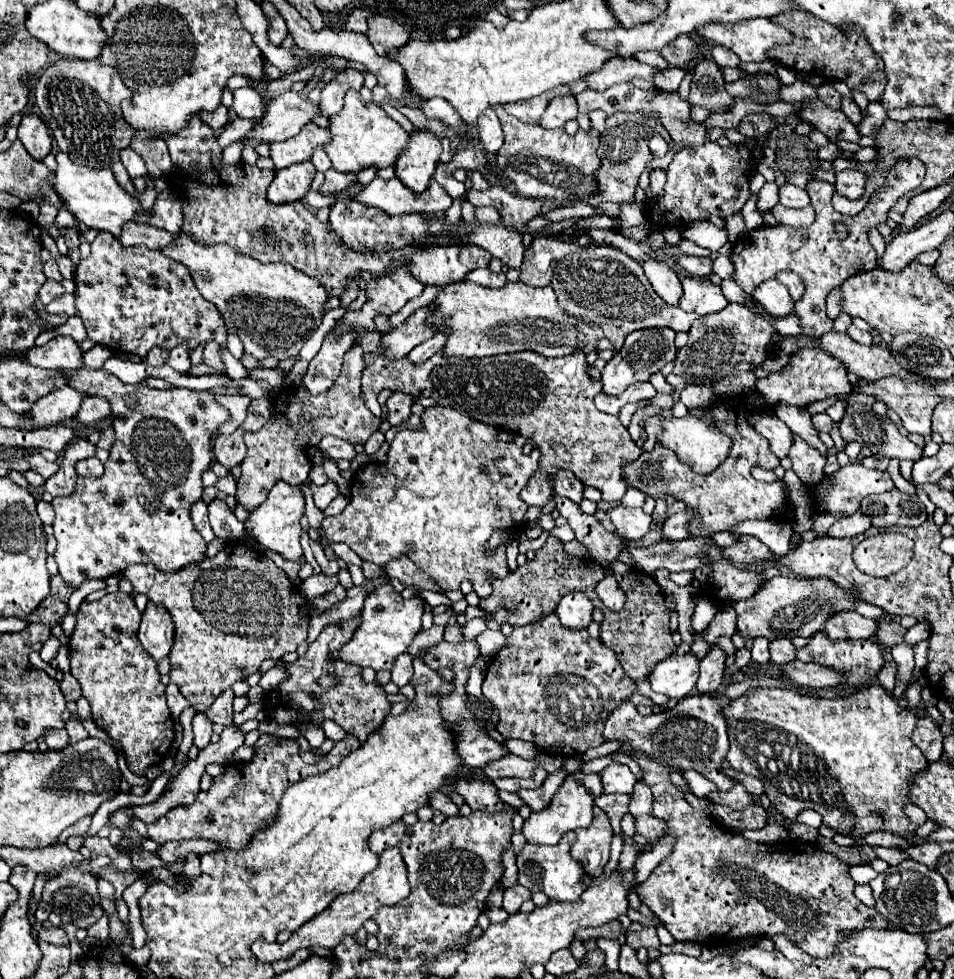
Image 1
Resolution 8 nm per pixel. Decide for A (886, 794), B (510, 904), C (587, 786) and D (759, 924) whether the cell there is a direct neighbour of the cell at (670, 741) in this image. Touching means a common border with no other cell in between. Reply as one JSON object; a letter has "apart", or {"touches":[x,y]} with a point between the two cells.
{"A":{"touches":[726,729]},"B":"apart","C":"apart","D":{"touches":[650,758]}}

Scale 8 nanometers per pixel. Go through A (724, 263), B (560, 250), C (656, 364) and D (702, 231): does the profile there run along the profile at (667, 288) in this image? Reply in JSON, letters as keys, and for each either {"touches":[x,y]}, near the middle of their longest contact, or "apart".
{"A":"apart","B":{"touches":[654,289]},"C":"apart","D":"apart"}

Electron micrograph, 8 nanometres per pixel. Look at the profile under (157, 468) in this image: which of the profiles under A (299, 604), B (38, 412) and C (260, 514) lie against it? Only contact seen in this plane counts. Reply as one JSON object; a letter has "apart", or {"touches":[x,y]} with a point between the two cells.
{"A":{"touches":[160,569]},"B":{"touches":[78,389]},"C":"apart"}

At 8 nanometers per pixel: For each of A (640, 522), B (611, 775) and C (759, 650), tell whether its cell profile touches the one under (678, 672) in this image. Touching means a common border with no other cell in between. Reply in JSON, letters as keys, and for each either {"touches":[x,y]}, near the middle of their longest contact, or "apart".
{"A":"apart","B":"apart","C":"apart"}

